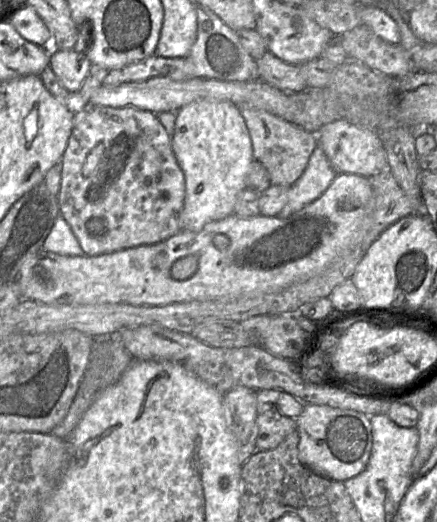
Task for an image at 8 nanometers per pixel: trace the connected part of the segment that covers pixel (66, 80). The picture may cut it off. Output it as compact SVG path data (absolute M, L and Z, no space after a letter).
M70 49L57 50L53 53L49 65L66 90L75 96L86 79L92 63L84 53Z

